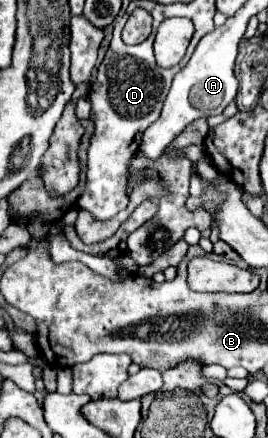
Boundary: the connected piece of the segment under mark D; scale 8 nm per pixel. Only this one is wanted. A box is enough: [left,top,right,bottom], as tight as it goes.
[78,20,180,220]

